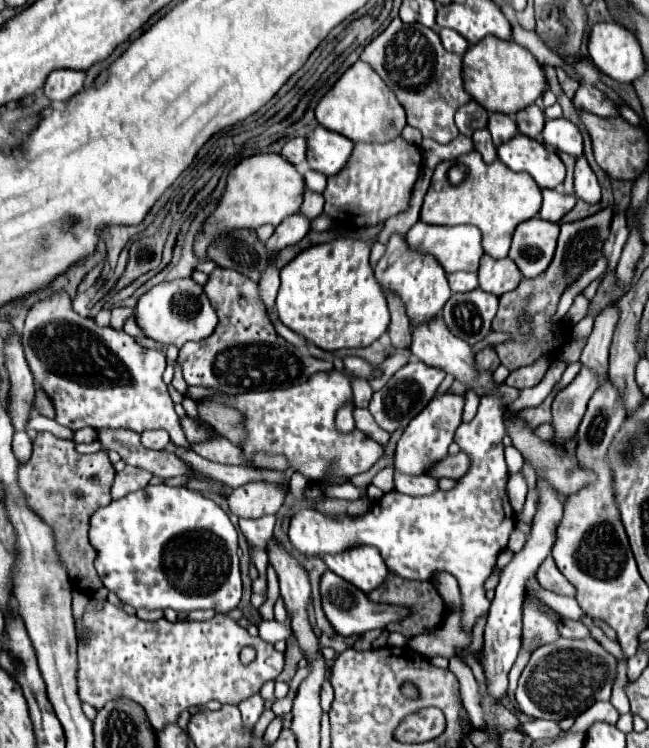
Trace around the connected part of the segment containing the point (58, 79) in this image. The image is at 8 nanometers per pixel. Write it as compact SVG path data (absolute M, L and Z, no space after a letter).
M56 69L48 75L44 85L44 95L50 101L68 101L84 85L84 73L74 69Z

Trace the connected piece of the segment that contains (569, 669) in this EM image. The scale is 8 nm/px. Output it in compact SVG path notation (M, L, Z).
M560 639L552 645L536 649L522 671L516 703L518 711L536 719L562 721L564 717L578 717L596 701L608 701L612 691L612 681L616 677L616 657L600 647L594 639L572 641Z

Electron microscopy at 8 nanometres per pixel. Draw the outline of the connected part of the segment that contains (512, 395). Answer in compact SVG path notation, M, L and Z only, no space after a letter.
M500 385L494 393L482 397L480 407L476 417L470 423L462 423L460 429L456 429L456 437L454 441L460 445L460 449L464 453L468 453L468 457L472 459L472 469L468 469L468 473L464 477L458 479L458 485L444 493L438 491L436 497L410 497L404 495L400 491L390 491L386 493L378 503L372 505L372 509L364 515L358 517L350 517L350 515L324 515L316 509L310 507L302 507L298 511L298 515L291 518L288 536L294 545L296 551L300 551L306 557L324 557L324 555L340 555L344 551L350 551L354 547L360 545L370 545L376 547L384 559L384 563L388 565L390 571L398 573L404 579L410 581L430 581L436 573L452 573L458 583L460 583L460 591L462 591L462 628L464 631L472 632L476 619L488 611L490 601L484 595L484 581L490 577L494 565L496 565L496 557L502 549L506 549L508 545L508 537L510 531L514 527L514 511L508 503L508 495L506 495L506 481L508 481L508 469L506 469L506 461L504 461L504 445L502 439L506 435L506 427L504 427L504 409L514 403L518 399L520 391L508 385Z

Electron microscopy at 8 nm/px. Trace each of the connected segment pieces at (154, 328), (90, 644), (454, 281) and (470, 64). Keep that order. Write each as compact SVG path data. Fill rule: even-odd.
M188 277L158 283L146 295L142 295L136 305L136 323L142 327L146 337L162 345L182 347L186 341L200 341L212 335L218 323L218 315L212 309L210 299L204 293L204 287L198 285L192 277Z
M90 599L88 607L76 625L78 629L78 695L80 701L90 703L100 711L108 701L130 699L144 707L150 725L156 731L162 731L166 725L176 723L180 713L192 705L204 707L208 701L216 699L220 703L234 703L248 699L258 693L266 681L274 681L284 669L284 653L276 651L274 645L262 641L260 637L250 637L244 627L238 625L228 615L216 615L212 621L178 621L170 623L168 619L144 621L136 615L128 615L122 607L104 601L102 609L96 609L96 603ZM244 647L256 649L256 659L248 665L240 661L240 651Z
M464 271L450 273L450 275L448 275L448 283L450 283L450 289L452 289L454 293L472 291L472 289L478 287L478 275L476 275L476 273L464 273Z
M484 37L480 45L472 45L464 55L462 67L464 87L486 111L498 111L516 115L532 105L548 89L548 79L536 57L516 41L504 41L496 37Z

